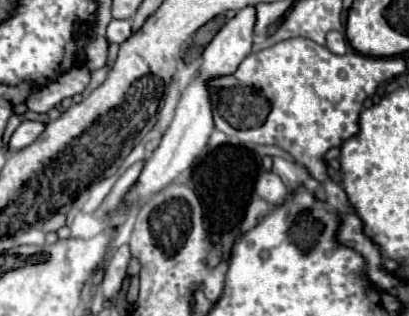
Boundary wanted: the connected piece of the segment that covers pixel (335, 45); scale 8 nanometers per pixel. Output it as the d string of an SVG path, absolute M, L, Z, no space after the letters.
M329 31L327 33L327 43L325 47L335 53L335 55L343 55L347 51L347 43L345 43L345 35L341 31Z

